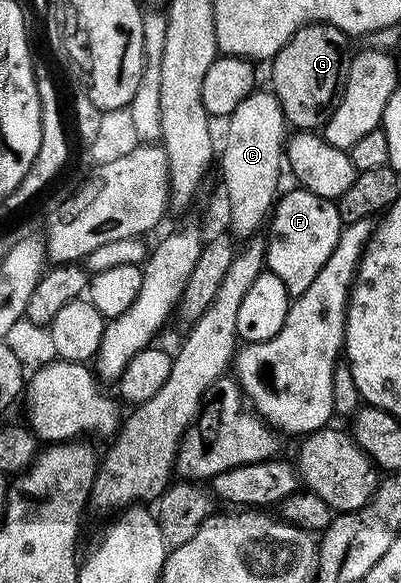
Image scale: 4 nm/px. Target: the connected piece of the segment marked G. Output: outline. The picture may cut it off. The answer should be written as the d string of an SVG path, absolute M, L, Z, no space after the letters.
M312 22L298 28L280 51L270 60L272 66L271 93L276 95L284 113L284 121L289 127L300 132L320 132L334 116L338 100L344 95L344 85L348 79L349 35L343 34L328 22Z

